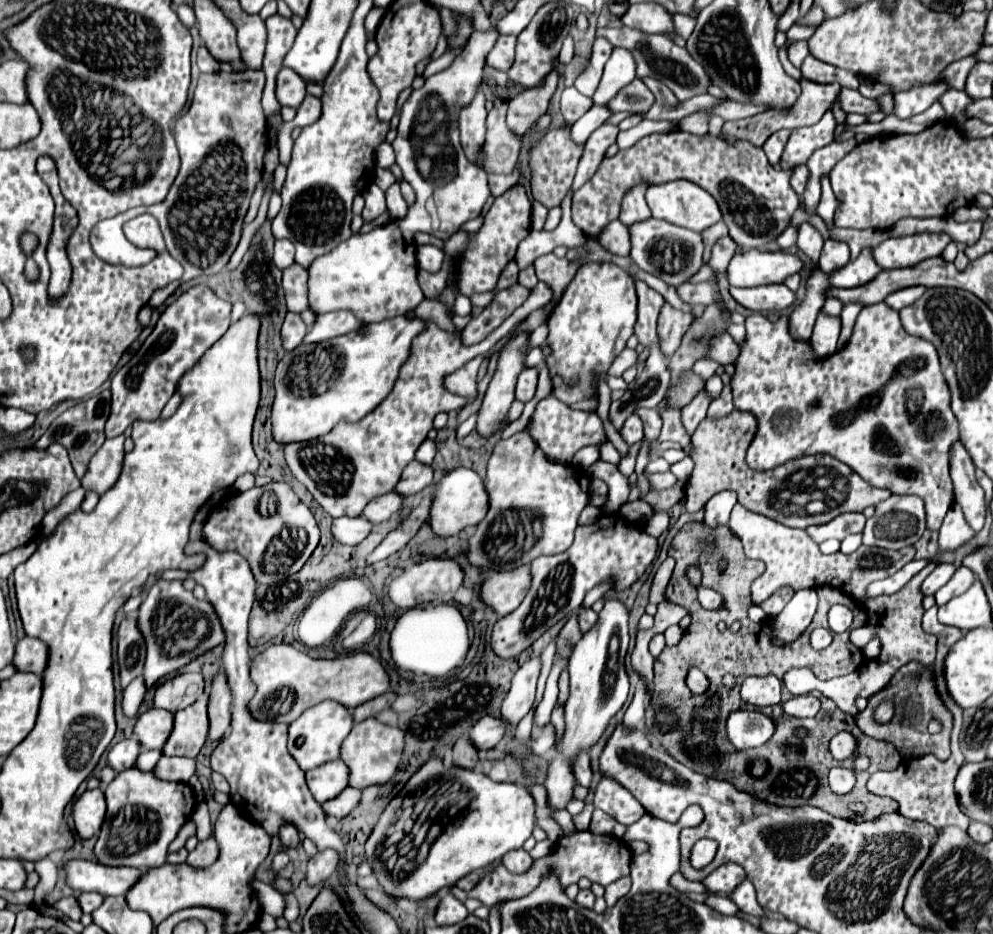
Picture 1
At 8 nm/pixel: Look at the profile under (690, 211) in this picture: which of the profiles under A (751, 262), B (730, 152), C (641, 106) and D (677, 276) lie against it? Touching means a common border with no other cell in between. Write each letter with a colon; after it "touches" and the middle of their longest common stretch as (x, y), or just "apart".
A: apart
B: touches (696, 184)
C: apart
D: touches (676, 224)

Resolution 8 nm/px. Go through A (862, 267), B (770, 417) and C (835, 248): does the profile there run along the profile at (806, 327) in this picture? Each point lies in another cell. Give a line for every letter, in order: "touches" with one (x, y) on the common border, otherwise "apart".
A: touches (828, 281)
B: touches (790, 333)
C: touches (822, 269)

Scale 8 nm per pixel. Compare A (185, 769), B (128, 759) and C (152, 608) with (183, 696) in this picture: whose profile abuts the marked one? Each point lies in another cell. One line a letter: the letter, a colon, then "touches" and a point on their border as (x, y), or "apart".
A: apart
B: apart
C: touches (165, 678)

